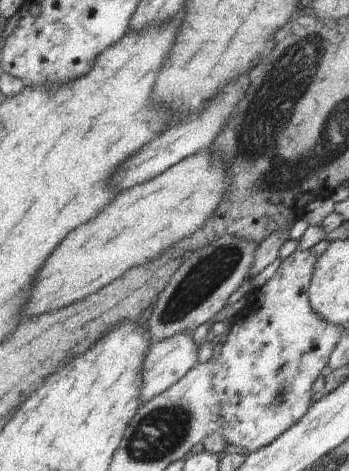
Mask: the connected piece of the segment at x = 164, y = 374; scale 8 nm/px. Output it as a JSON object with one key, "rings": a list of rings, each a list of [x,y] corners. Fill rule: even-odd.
{"rings":[[[189,331],[151,345],[143,363],[141,405],[169,391],[198,364],[199,347]]]}

